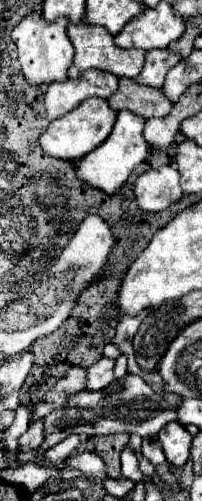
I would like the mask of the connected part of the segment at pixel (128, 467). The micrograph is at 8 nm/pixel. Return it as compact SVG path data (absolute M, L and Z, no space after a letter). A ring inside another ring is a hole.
M124 447L120 459L122 459L122 475L126 479L134 481L134 483L140 483L142 481L142 473L138 469L138 457L136 457L136 453L130 447Z

